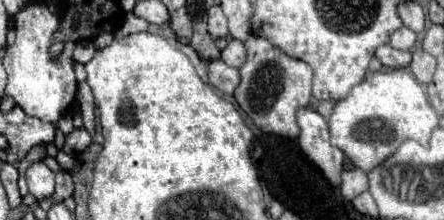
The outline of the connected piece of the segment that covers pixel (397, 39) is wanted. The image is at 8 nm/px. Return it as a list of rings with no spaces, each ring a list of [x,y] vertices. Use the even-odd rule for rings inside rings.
[[[402,27],[402,29],[394,31],[394,33],[392,33],[392,37],[390,37],[390,45],[392,45],[394,49],[410,51],[410,49],[414,47],[414,43],[416,43],[416,33],[414,33],[414,31],[410,31],[410,29],[406,29],[406,27]]]

